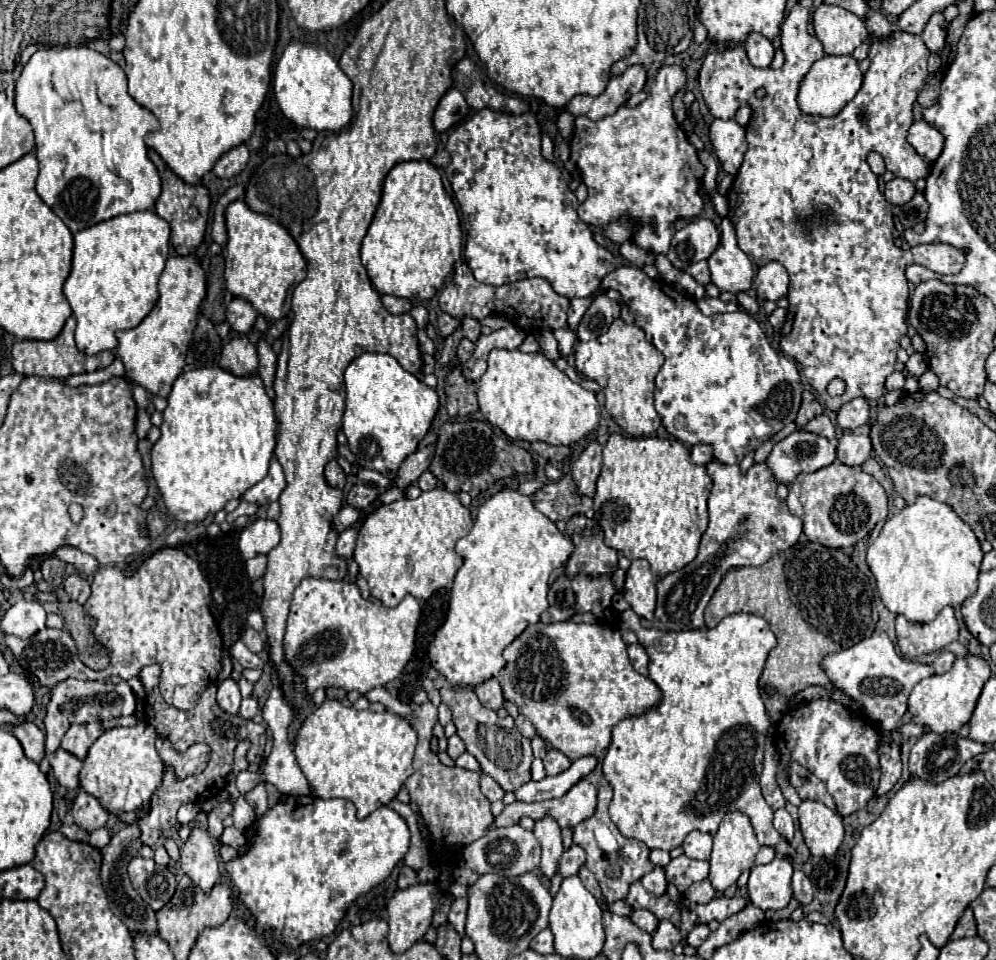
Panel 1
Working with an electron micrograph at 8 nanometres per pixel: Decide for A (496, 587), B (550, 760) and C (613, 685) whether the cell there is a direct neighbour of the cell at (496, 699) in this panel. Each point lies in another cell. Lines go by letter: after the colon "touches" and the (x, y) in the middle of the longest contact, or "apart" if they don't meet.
A: touches (485, 681)
B: apart
C: touches (501, 689)

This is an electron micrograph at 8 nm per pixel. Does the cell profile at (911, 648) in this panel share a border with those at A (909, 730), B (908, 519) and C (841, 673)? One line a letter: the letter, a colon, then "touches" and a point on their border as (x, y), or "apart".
A: apart
B: touches (927, 621)
C: touches (901, 653)

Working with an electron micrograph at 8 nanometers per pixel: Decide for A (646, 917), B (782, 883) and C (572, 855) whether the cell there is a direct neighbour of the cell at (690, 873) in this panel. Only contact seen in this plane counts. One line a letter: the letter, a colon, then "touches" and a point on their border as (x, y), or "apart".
A: apart
B: apart
C: apart

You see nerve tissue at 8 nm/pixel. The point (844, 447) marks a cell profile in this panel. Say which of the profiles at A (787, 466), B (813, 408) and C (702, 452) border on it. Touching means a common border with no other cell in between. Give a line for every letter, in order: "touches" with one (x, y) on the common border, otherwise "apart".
A: touches (835, 450)
B: apart
C: apart

